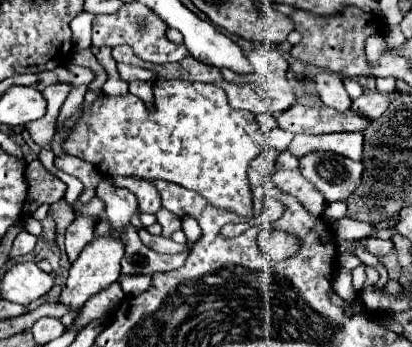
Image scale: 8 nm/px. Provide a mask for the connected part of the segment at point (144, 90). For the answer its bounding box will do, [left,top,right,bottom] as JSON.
[129,82,155,110]

